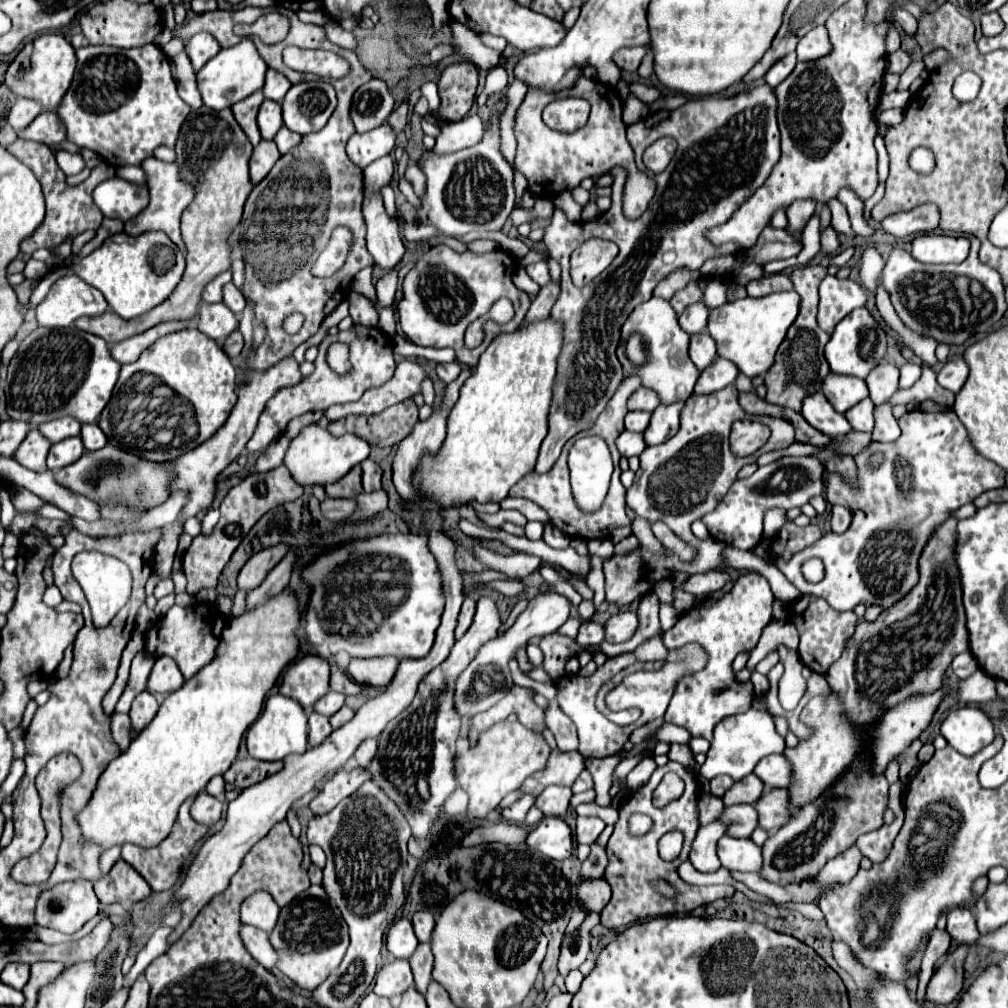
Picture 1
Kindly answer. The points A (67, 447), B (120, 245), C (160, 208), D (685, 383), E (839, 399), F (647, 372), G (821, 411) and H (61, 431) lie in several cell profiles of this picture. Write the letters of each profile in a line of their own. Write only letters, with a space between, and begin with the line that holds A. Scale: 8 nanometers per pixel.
A
B
C
D F
E
G
H

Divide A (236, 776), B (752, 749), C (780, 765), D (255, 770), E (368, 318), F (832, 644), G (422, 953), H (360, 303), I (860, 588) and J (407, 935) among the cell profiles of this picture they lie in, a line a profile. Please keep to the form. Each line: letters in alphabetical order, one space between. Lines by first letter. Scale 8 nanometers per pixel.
A D
B
C
E H
F
G
I
J

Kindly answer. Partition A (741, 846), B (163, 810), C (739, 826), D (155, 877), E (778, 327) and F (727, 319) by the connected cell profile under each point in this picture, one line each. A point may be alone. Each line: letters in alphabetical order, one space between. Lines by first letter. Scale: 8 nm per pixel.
A
B
C
D
E F

